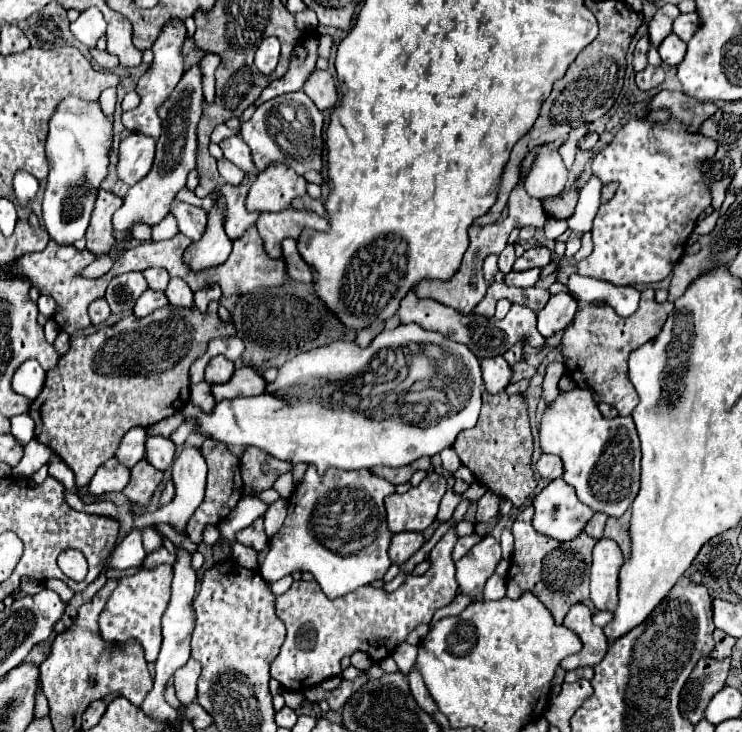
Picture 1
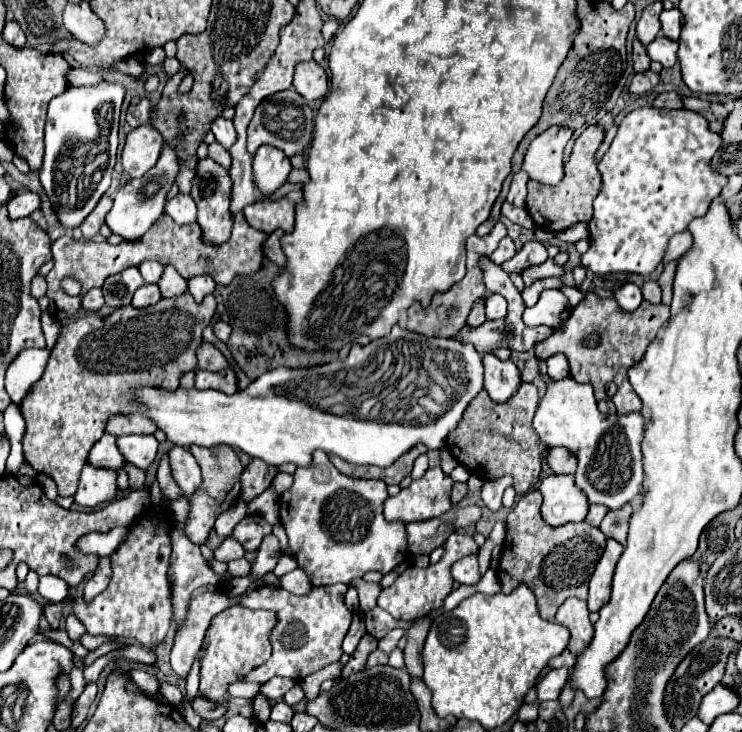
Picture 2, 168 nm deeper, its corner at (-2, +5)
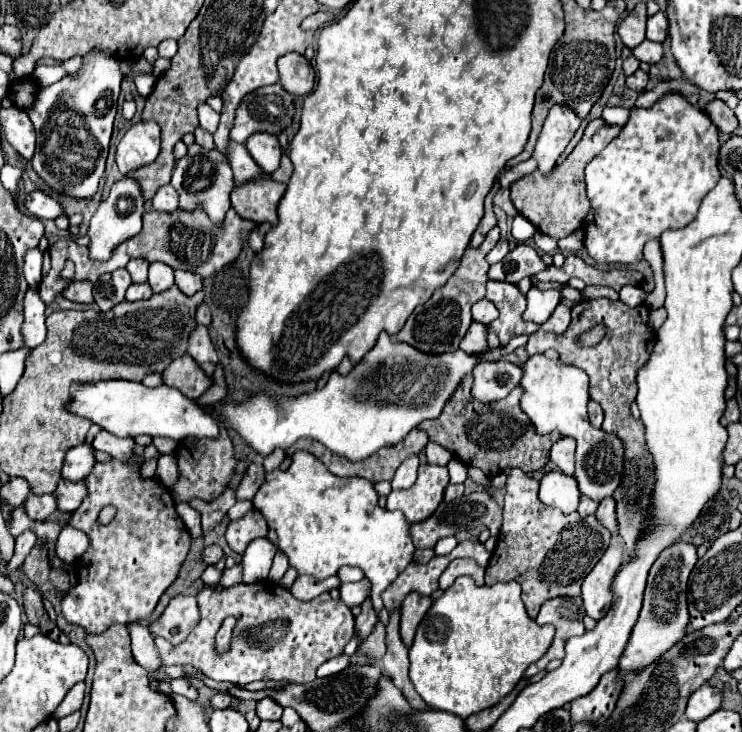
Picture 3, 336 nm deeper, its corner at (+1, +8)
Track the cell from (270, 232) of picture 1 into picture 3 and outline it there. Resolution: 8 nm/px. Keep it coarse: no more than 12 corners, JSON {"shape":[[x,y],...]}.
{"shape":[[270,177],[250,179],[230,193],[232,207],[254,223],[278,223],[286,191]]}

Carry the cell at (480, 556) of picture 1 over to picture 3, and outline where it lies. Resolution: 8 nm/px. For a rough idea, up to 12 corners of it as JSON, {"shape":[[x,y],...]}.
{"shape":[[454,559],[440,575],[440,589],[468,575],[484,585],[484,569],[472,559]]}

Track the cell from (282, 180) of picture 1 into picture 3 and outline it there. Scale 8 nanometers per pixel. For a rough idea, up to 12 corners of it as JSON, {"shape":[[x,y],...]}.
{"shape":[[254,133],[246,149],[264,173],[278,169],[282,151],[276,135]]}

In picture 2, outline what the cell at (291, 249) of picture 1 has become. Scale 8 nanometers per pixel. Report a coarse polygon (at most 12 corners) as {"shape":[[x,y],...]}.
{"shape":[[283,230],[275,232],[263,244],[267,258],[279,268],[287,264],[281,250]]}

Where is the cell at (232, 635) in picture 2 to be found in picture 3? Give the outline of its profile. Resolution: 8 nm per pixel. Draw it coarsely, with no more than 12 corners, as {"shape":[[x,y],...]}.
{"shape":[[234,617],[222,623],[216,635],[216,651],[224,653],[236,625]]}

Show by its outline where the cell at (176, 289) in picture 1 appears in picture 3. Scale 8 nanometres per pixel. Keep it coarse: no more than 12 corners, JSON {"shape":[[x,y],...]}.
{"shape":[[150,263],[148,283],[154,293],[174,285],[174,271],[164,263]]}

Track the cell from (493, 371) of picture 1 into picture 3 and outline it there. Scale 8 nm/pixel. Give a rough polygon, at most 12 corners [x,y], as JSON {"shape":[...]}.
{"shape":[[484,361],[472,371],[472,397],[504,399],[522,379],[510,361]]}

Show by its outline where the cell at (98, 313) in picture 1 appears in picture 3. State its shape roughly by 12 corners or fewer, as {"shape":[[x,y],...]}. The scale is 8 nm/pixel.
{"shape":[[70,281],[62,297],[76,303],[92,303],[92,283]]}

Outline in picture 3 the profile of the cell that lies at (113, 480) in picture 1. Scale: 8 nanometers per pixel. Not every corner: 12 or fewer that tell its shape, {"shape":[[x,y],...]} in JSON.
{"shape":[[60,481],[54,497],[60,511],[72,513],[86,497],[84,481]]}

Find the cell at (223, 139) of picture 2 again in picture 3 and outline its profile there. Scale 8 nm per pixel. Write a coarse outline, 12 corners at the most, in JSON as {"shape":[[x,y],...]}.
{"shape":[[210,105],[198,107],[200,127],[216,131],[218,115]]}

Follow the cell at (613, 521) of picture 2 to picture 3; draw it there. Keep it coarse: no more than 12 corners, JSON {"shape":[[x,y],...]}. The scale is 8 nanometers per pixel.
{"shape":[[612,497],[600,501],[598,521],[612,533],[618,533],[616,503]]}

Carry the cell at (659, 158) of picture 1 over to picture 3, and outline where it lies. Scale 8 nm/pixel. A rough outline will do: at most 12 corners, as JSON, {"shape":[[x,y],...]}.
{"shape":[[682,93],[632,109],[584,173],[586,249],[642,261],[720,179]]}

